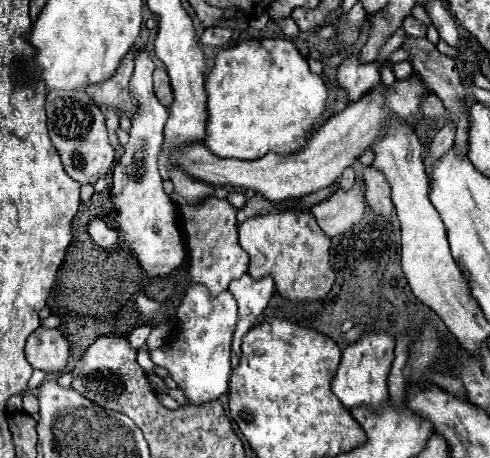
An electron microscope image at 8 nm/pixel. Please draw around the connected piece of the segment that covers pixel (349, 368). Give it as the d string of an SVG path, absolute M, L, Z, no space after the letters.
M377 330L377 332L365 332L357 342L349 344L343 350L343 358L331 382L331 390L347 410L359 404L369 404L369 408L379 408L383 404L381 400L389 396L387 376L393 364L393 348L395 348L395 338L383 330Z

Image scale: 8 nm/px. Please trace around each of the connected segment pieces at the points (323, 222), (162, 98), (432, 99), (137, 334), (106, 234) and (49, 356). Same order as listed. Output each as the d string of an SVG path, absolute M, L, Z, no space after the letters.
M357 180L351 190L339 188L333 196L311 208L317 224L327 236L333 238L337 234L345 234L349 232L349 228L353 228L353 224L357 224L357 220L361 220L367 210L363 192L365 182Z
M157 68L153 72L153 82L155 82L155 96L157 100L169 108L171 102L173 102L173 92L171 92L171 82L169 82L169 76L165 72L165 68Z
M429 92L421 100L421 112L423 112L425 118L441 118L441 116L445 116L445 108L443 108L441 100L433 92Z
M143 324L143 326L139 326L139 328L135 328L129 336L127 336L127 340L131 342L131 346L135 348L135 350L139 350L145 342L147 342L147 338L149 338L149 334L151 334L151 330L153 330L153 326L149 326L149 324Z
M99 218L97 220L91 220L87 224L87 230L89 230L89 234L91 234L91 238L95 240L97 246L101 246L105 250L117 248L117 242L119 242L117 232L113 228L109 228L103 220L99 220Z
M37 328L27 340L25 356L33 368L47 374L61 374L67 370L69 342L57 328Z

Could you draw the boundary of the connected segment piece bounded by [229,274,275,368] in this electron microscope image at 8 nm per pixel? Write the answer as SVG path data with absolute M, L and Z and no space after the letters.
M243 274L241 278L229 284L229 292L235 296L239 304L239 322L233 336L233 368L239 364L241 358L241 338L253 326L255 318L267 308L271 294L275 292L275 284L271 276L263 276L261 280L253 280L253 276Z

